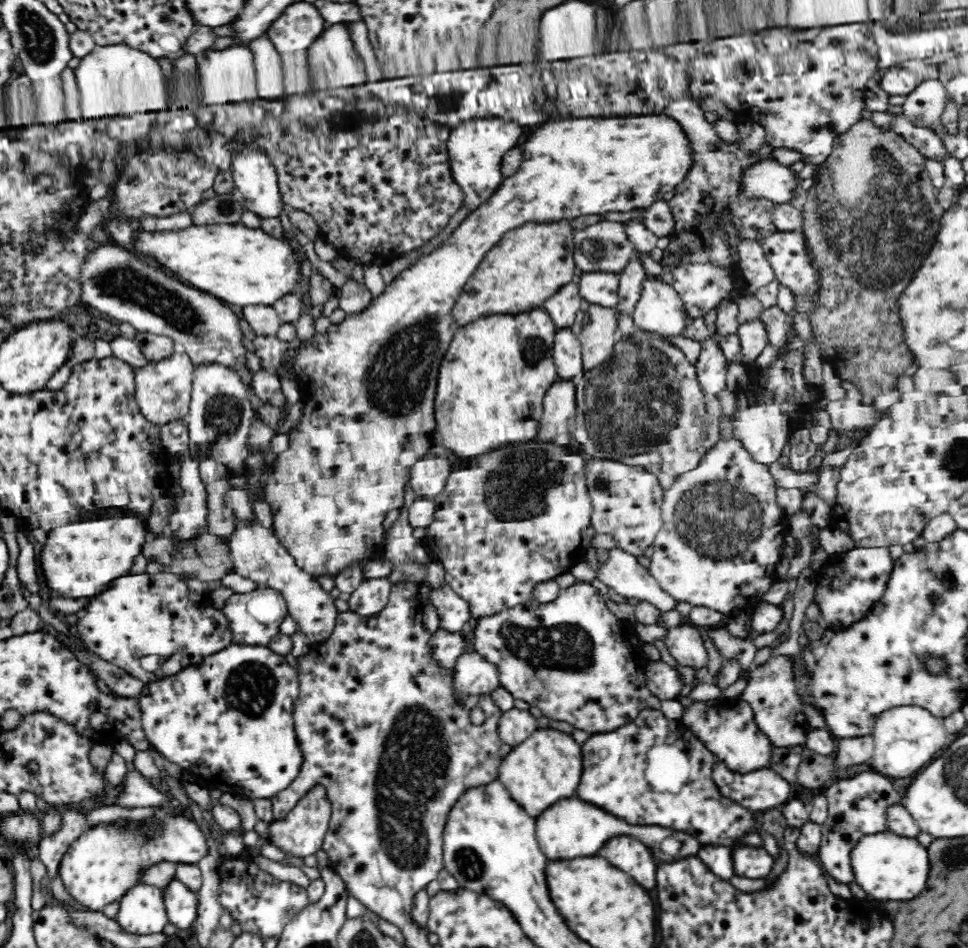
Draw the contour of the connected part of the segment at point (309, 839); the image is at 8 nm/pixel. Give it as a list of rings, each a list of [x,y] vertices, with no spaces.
[[[322,785],[314,786],[306,799],[300,800],[284,820],[268,823],[266,830],[267,843],[276,846],[284,857],[303,858],[322,849],[321,842],[324,838],[330,820],[330,807],[326,800],[326,791]]]

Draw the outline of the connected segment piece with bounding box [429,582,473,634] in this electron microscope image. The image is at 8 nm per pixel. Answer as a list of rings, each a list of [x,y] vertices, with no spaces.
[[[447,584],[440,590],[430,590],[430,603],[440,619],[439,628],[454,634],[473,622],[468,603],[462,600]]]

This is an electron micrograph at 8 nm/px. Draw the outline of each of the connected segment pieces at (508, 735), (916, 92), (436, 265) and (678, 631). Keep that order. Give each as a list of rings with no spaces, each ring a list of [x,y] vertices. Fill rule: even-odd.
[[[510,708],[502,713],[497,732],[501,745],[517,748],[538,729],[537,720],[530,713],[518,708]]]
[[[938,79],[924,80],[915,88],[903,103],[904,116],[914,126],[932,129],[941,124],[945,112],[947,97],[944,85]]]
[[[658,114],[658,116],[634,116],[634,118],[574,118],[574,120],[548,122],[526,140],[522,166],[519,166],[512,176],[506,177],[497,191],[482,206],[478,206],[474,212],[465,217],[460,226],[452,232],[452,237],[443,242],[439,250],[436,250],[431,256],[419,259],[419,262],[414,266],[410,266],[400,273],[390,286],[386,286],[384,294],[380,294],[378,298],[374,297],[372,304],[363,314],[350,315],[339,325],[330,325],[329,338],[324,338],[317,333],[316,338],[310,344],[299,346],[299,353],[294,362],[284,365],[287,370],[295,372],[299,379],[298,387],[300,387],[301,400],[305,406],[304,415],[301,423],[288,432],[292,437],[292,446],[288,451],[279,454],[273,472],[267,475],[264,484],[264,491],[266,491],[264,498],[270,505],[274,516],[274,534],[278,537],[281,545],[286,548],[288,554],[295,558],[295,563],[302,570],[311,576],[328,574],[330,578],[333,578],[333,575],[340,568],[348,565],[351,560],[365,558],[369,561],[382,556],[386,541],[382,522],[388,512],[398,510],[406,504],[404,484],[409,482],[409,468],[417,460],[429,456],[428,449],[432,440],[437,437],[432,404],[434,404],[434,390],[436,390],[436,378],[438,378],[438,364],[442,362],[442,357],[453,337],[454,306],[457,304],[465,285],[470,281],[474,272],[477,272],[485,255],[498,244],[498,241],[502,240],[505,232],[534,220],[560,220],[560,218],[572,220],[582,214],[602,215],[604,212],[628,212],[628,210],[635,208],[646,209],[654,202],[663,200],[664,194],[672,192],[690,174],[692,166],[694,166],[694,153],[692,153],[690,140],[684,134],[682,126],[670,116]]]
[[[683,622],[670,627],[663,636],[662,642],[666,650],[678,662],[701,668],[707,659],[706,650],[702,645],[702,634],[694,625]]]

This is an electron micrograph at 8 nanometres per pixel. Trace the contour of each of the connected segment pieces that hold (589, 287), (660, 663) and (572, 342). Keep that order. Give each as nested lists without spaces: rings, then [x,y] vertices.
[[[621,272],[584,273],[578,286],[580,295],[591,304],[616,310],[620,303],[618,287],[621,277]]]
[[[661,658],[650,662],[647,681],[651,694],[659,698],[660,701],[672,700],[683,690],[676,669]]]
[[[557,327],[554,337],[553,357],[558,377],[573,380],[582,372],[581,342],[570,327]]]

